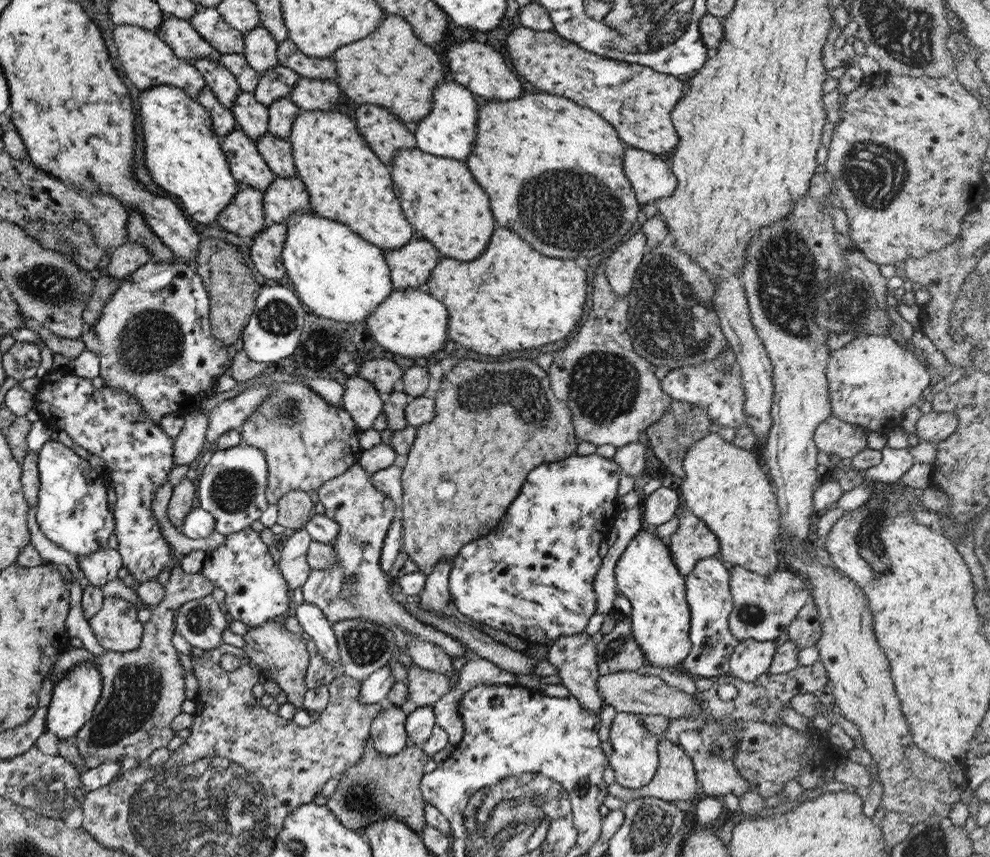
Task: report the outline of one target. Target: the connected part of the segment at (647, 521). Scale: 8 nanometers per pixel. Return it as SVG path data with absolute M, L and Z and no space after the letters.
M657 488L640 503L642 524L655 528L667 522L676 516L677 504L677 493L673 489Z

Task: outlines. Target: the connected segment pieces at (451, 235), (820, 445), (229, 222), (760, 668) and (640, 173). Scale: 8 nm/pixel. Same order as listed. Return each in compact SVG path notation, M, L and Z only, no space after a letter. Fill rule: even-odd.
M419 149L398 150L390 164L390 179L400 210L415 234L430 242L441 257L455 260L477 258L489 242L493 218L488 196L477 186L462 161L436 157Z
M830 414L815 429L813 442L820 458L853 458L867 446L866 431L864 427L843 422Z
M238 183L233 202L216 217L216 224L235 236L253 238L263 230L268 221L263 213L262 192L252 186Z
M753 639L738 641L728 660L728 674L745 682L753 682L768 672L777 642L757 642Z
M628 145L623 150L622 171L641 204L650 205L658 198L669 196L676 185L676 176L665 164L664 156Z

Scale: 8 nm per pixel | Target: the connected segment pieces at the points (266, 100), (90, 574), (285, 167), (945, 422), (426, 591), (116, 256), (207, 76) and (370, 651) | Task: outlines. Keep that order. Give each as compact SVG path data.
M278 64L258 75L257 86L252 93L254 98L267 108L271 102L277 102L279 98L289 99L289 93L299 78L293 70Z
M109 547L79 556L77 566L85 579L89 581L88 584L99 588L115 579L117 571L122 568L119 554Z
M267 133L255 143L255 147L275 177L292 177L296 174L291 145L287 140Z
M954 412L923 413L915 423L917 438L937 443L945 440L957 426L958 418Z
M451 561L437 562L437 564L435 564L434 568L432 569L432 572L425 575L425 583L423 586L423 591L419 593L418 607L422 608L423 610L427 610L429 614L439 614L439 616L445 616L445 618L449 618L449 616L443 614L444 611L443 608L450 600L450 595L448 592L448 574L450 572L450 566L451 566Z
M127 241L113 249L104 261L103 274L122 279L150 260L151 253L142 244Z
M203 57L191 63L199 72L204 86L209 88L221 106L232 110L237 93L240 92L237 82L225 67L217 64L215 58Z
M361 618L341 620L331 624L331 630L338 646L338 660L340 661L342 674L361 682L365 680L374 670L387 665L395 648L393 632L387 626L379 626Z

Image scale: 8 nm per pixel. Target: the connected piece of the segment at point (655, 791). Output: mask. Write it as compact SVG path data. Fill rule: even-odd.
M658 739L657 743L658 765L653 778L641 788L623 788L615 781L607 785L607 794L620 799L623 804L638 797L655 797L661 800L672 802L673 800L696 801L696 794L699 791L699 782L696 779L696 771L693 768L692 760L685 754L685 751L676 744L665 739Z

